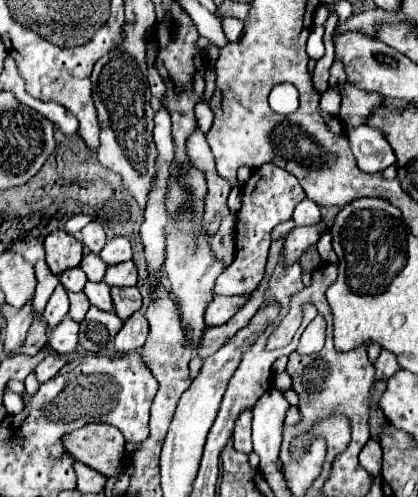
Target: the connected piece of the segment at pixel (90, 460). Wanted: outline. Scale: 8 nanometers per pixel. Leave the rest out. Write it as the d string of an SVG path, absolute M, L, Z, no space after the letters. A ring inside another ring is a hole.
M90 423L68 435L64 443L77 461L104 477L116 475L124 465L124 435L106 423Z

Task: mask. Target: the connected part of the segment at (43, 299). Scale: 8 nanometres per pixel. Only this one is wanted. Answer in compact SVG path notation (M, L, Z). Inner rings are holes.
M44 259L38 261L34 269L37 285L32 301L33 309L38 316L42 316L50 296L60 281L59 277L50 271Z

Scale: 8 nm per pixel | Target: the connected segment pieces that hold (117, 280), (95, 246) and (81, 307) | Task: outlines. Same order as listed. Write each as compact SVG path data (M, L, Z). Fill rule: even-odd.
M132 261L108 267L106 275L104 275L104 283L108 283L110 287L136 285L136 279L138 279L138 271L136 271L136 265Z
M92 221L82 229L82 243L92 253L100 253L102 251L102 247L106 243L106 235L104 235L104 229L102 229L102 225L98 221Z
M68 293L68 299L70 299L70 311L68 315L74 319L74 321L82 321L86 311L90 309L90 303L88 303L88 297L84 293Z

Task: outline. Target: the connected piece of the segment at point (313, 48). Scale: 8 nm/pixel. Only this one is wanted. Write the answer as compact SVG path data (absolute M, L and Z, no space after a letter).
M316 25L312 27L310 31L310 37L308 37L308 57L318 61L322 55L324 55L324 43L322 43L322 35L324 35L324 27L322 25Z

